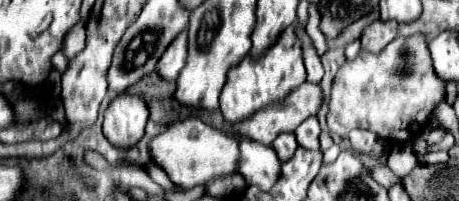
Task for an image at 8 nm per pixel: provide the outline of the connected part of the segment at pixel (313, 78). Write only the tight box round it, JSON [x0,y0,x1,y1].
[295,21,323,83]

